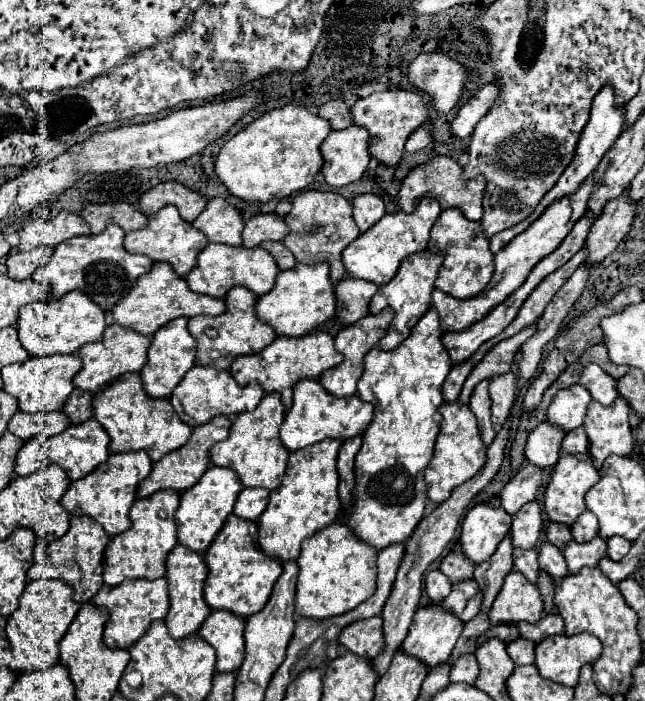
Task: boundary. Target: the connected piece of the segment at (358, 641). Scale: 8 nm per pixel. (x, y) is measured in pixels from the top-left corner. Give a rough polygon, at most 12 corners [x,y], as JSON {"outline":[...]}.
{"outline":[[383,619],[353,621],[339,643],[375,659],[385,647]]}

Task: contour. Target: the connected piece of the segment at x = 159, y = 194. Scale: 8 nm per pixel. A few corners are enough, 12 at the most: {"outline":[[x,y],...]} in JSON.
{"outline":[[163,181],[145,191],[139,207],[155,215],[169,203],[189,223],[207,199],[179,181]]}

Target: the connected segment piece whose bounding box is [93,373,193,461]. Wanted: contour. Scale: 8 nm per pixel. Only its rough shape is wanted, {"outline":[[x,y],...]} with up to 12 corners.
{"outline":[[139,373],[93,395],[109,451],[153,461],[183,447],[193,427]]}

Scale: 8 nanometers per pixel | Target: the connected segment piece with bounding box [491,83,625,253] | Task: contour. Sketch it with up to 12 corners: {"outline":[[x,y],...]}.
{"outline":[[607,85],[593,99],[567,171],[523,223],[491,237],[501,251],[553,201],[577,191],[625,123]]}

